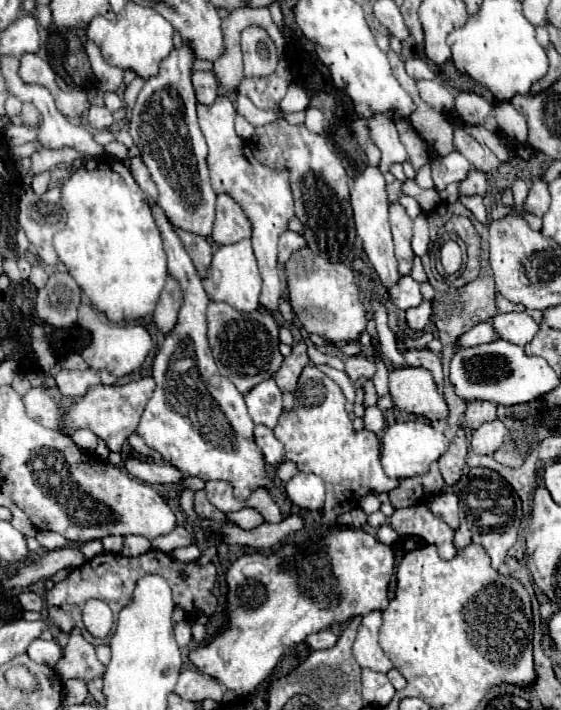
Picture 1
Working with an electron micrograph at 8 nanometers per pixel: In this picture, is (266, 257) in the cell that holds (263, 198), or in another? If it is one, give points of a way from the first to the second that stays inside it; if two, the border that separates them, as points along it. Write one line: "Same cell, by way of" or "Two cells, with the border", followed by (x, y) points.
Same cell, by way of (269, 218)

